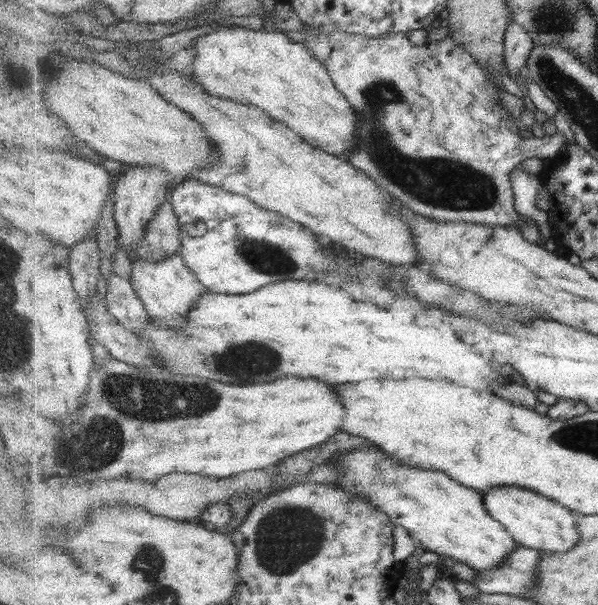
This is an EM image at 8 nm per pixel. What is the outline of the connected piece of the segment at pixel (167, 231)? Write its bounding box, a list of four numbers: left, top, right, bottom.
[135,201,182,262]

